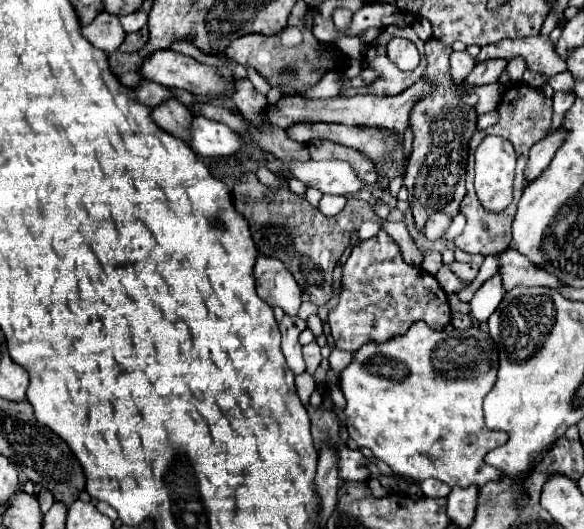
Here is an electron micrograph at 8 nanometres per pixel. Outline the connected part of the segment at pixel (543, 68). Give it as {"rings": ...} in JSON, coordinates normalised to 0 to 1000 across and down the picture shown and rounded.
{"rings":[[[923,64],[896,70],[896,74],[861,74],[861,78],[830,85],[824,93],[827,93],[827,112],[848,112],[848,108],[875,112],[882,104],[892,104],[902,115],[909,134],[920,136],[937,149],[967,130],[967,119],[954,108],[938,66]]]}

